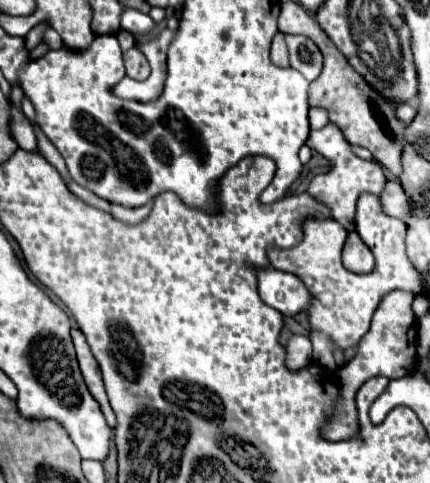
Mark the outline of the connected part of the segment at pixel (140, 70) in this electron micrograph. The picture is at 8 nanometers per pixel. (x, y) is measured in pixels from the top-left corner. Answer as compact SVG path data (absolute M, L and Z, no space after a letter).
M136 48L126 50L122 54L122 60L124 60L124 66L126 66L126 76L130 76L134 80L140 80L140 82L150 76L148 62L144 62L144 56Z

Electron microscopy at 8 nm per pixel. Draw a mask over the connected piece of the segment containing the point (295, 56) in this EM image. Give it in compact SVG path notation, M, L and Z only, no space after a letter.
M286 34L286 44L290 52L290 66L298 70L308 82L312 82L322 72L322 54L318 46L304 36Z

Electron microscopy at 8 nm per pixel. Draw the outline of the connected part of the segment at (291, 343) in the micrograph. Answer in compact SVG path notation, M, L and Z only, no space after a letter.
M292 336L286 344L286 364L290 372L312 364L312 344L308 336Z

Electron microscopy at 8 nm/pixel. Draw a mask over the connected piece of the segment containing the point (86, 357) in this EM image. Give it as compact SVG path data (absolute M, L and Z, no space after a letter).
M76 324L72 326L72 332L70 332L70 334L72 334L72 342L74 342L74 348L76 348L76 358L78 358L82 376L84 376L84 380L86 380L86 386L88 386L90 394L100 402L108 426L114 428L114 426L116 426L116 416L114 416L114 412L112 412L112 408L110 408L110 402L108 402L108 396L106 396L106 390L104 390L104 382L102 382L102 374L100 374L98 362L96 362L96 358L92 356L90 346L86 344L84 334L80 332L80 328L78 328Z

